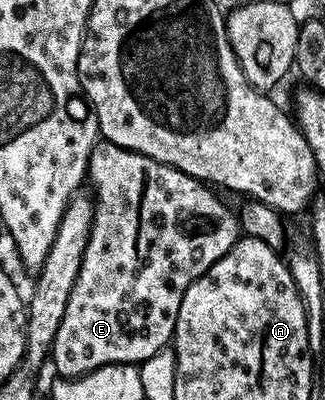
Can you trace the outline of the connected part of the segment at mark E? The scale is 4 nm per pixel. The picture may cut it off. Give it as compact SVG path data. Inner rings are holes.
M98 141L91 153L91 159L87 165L87 178L90 189L93 191L95 203L95 215L89 232L89 244L85 248L85 256L81 260L81 272L77 272L77 284L73 284L73 292L69 296L69 304L65 304L65 316L61 320L61 328L57 328L55 342L51 346L50 361L55 361L55 374L60 378L80 378L103 365L125 365L127 363L142 364L149 360L158 350L164 349L172 341L175 325L177 324L177 312L181 308L183 293L209 269L233 244L241 237L239 220L234 209L230 210L216 191L208 183L200 182L199 179L189 176L172 166L161 164L144 154L138 154L132 150L121 148L112 142Z

